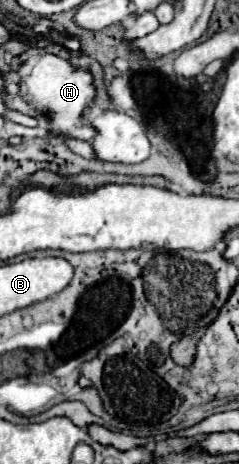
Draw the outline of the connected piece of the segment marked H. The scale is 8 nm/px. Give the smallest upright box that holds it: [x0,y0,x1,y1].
[21,53,95,141]

